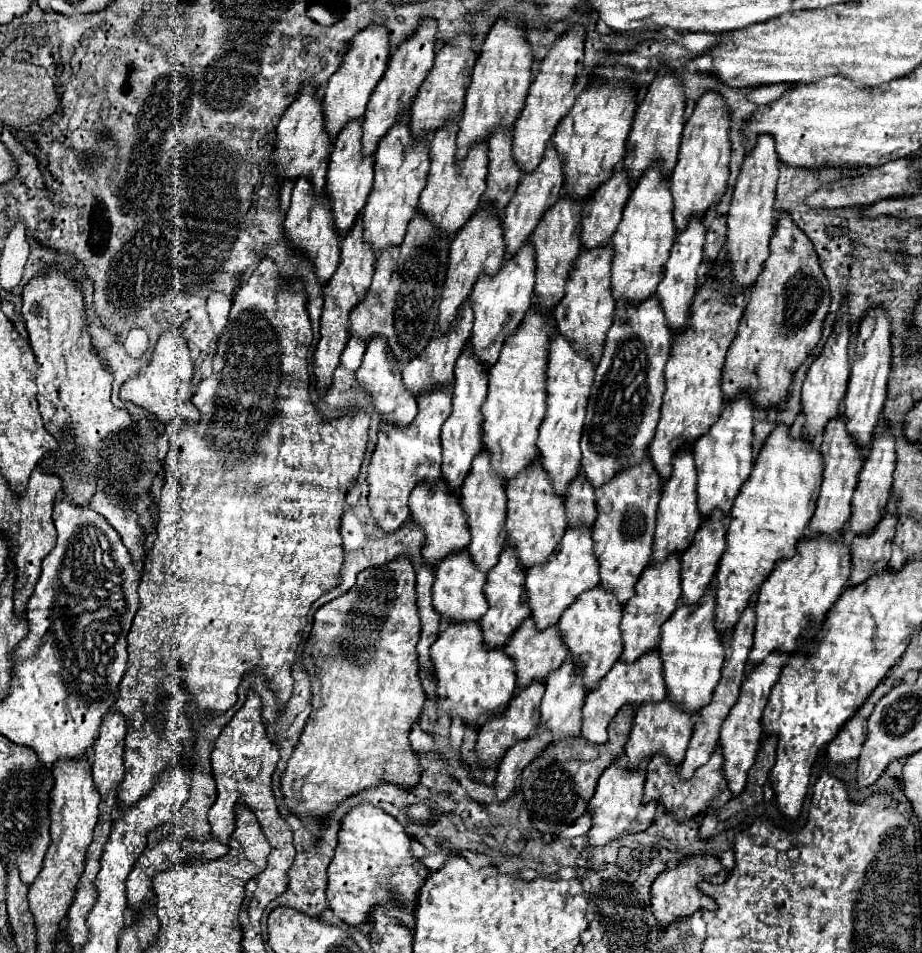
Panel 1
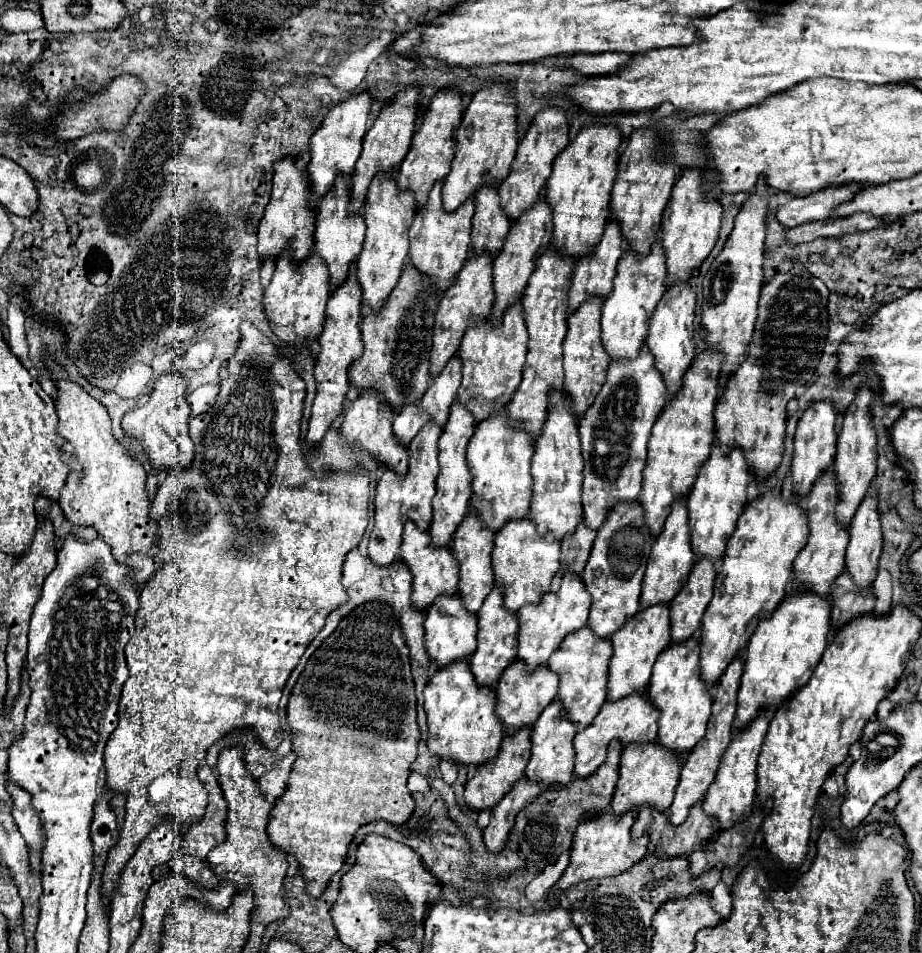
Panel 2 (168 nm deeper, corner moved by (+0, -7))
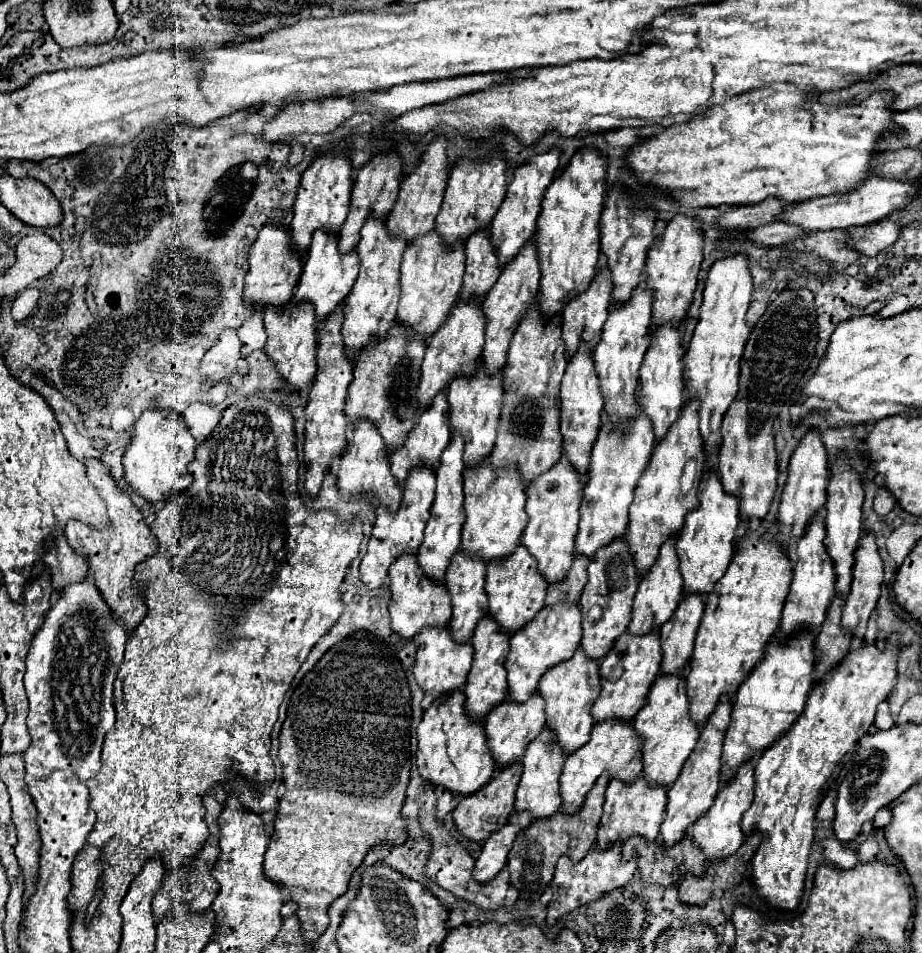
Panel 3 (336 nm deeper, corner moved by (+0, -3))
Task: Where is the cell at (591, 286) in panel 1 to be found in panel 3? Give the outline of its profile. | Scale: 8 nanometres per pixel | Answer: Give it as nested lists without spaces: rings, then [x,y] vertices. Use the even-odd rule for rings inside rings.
[[[581,342],[577,352],[569,356],[567,370],[561,382],[561,434],[563,434],[563,448],[569,454],[569,460],[581,470],[581,480],[585,482],[585,470],[589,466],[591,446],[597,438],[597,430],[601,424],[603,414],[603,394],[599,390],[599,376],[593,362],[591,346]]]

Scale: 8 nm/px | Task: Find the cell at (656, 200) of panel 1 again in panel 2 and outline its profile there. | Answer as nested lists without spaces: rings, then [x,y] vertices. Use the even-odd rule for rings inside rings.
[[[659,242],[653,244],[651,254],[641,258],[633,254],[633,250],[625,250],[617,266],[613,292],[603,302],[603,314],[601,314],[601,342],[611,360],[631,360],[643,348],[649,330],[649,318],[657,302],[665,294],[665,278],[667,278],[665,256]]]

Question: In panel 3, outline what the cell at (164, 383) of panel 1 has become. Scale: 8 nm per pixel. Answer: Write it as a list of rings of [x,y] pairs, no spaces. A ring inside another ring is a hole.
[[[149,408],[143,410],[141,418],[135,424],[135,434],[133,440],[123,456],[123,466],[125,466],[125,480],[131,484],[143,498],[147,498],[151,504],[163,502],[169,494],[185,490],[191,486],[191,474],[187,472],[187,464],[195,458],[195,438],[189,434],[187,424],[181,416],[175,416],[171,410],[165,408]]]

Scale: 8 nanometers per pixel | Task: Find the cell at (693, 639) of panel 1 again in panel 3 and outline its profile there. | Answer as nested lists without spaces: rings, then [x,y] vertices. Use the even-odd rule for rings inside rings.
[[[659,674],[649,688],[645,706],[633,718],[635,730],[643,736],[643,772],[649,782],[671,786],[685,760],[699,740],[699,726],[689,716],[689,696],[683,674]]]

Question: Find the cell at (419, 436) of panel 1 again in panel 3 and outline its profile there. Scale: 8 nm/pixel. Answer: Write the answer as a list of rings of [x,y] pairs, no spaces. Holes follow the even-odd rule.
[[[417,466],[409,472],[409,478],[403,488],[403,500],[397,512],[391,512],[387,506],[377,508],[377,518],[373,524],[373,532],[369,538],[367,554],[361,562],[361,580],[369,588],[383,586],[387,582],[387,570],[395,558],[399,558],[403,552],[417,552],[417,548],[423,542],[423,530],[429,520],[429,510],[435,498],[435,472],[425,466]]]

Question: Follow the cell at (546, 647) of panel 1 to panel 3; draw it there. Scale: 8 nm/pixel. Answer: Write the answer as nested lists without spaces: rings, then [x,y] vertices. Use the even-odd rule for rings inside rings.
[[[535,692],[527,702],[509,700],[509,696],[497,704],[485,718],[485,734],[489,734],[489,746],[493,746],[493,754],[497,754],[497,766],[515,762],[525,752],[525,746],[543,730],[545,726],[545,698]]]

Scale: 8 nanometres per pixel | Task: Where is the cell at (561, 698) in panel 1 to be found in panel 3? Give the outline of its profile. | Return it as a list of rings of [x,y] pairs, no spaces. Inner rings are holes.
[[[547,726],[539,732],[539,736],[529,742],[525,756],[523,756],[523,776],[517,788],[517,800],[515,800],[515,810],[529,810],[533,818],[547,818],[555,814],[561,808],[561,794],[559,794],[559,778],[563,772],[563,762],[565,762],[565,752],[557,744],[557,738],[553,730]]]

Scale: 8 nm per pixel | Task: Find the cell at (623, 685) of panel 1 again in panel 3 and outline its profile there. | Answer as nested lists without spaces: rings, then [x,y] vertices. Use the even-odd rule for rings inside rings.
[[[603,720],[595,722],[591,738],[585,746],[577,748],[575,752],[567,754],[563,774],[561,774],[561,796],[563,796],[563,810],[565,812],[577,812],[583,804],[585,794],[593,788],[595,780],[607,770],[611,778],[621,778],[623,782],[631,782],[631,778],[637,778],[643,770],[643,740],[635,732],[631,722],[625,720]]]

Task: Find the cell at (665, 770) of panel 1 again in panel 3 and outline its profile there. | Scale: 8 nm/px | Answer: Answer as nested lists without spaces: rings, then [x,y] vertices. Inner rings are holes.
[[[687,834],[675,846],[663,846],[659,838],[649,842],[649,844],[641,836],[627,838],[623,842],[623,858],[627,860],[627,858],[633,858],[635,854],[639,856],[637,864],[639,864],[639,872],[641,872],[641,878],[645,880],[645,884],[663,884],[663,886],[669,886],[669,884],[675,884],[687,872],[693,872],[697,876],[701,876],[705,872],[705,854],[703,854],[703,850],[699,850],[693,844],[693,838],[689,838]]]

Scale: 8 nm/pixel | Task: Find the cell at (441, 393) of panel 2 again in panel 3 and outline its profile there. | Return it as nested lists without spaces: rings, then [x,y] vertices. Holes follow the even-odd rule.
[[[441,390],[433,402],[421,412],[417,424],[413,426],[413,430],[407,434],[407,440],[401,448],[397,448],[395,452],[391,452],[389,460],[391,460],[391,466],[393,466],[393,474],[395,478],[401,478],[401,482],[407,480],[409,476],[409,470],[415,468],[417,464],[419,466],[429,466],[429,468],[435,468],[439,458],[441,458],[441,452],[445,450],[445,446],[449,444],[451,440],[451,428],[449,428],[449,402],[447,402],[447,390]]]

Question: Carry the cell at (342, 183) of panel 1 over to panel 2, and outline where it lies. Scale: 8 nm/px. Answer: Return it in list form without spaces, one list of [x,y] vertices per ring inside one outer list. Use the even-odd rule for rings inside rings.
[[[339,176],[335,180],[335,186],[325,194],[325,198],[321,198],[319,216],[315,222],[315,250],[313,250],[329,268],[331,290],[335,290],[337,286],[341,286],[345,282],[345,278],[349,274],[349,266],[361,254],[361,246],[363,246],[363,238],[365,238],[363,218],[359,214],[357,214],[357,218],[347,216],[347,206],[349,206],[349,182],[345,182],[345,178]]]

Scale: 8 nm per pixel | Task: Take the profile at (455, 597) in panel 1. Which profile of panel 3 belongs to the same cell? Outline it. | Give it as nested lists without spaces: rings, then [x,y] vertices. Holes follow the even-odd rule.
[[[425,626],[413,640],[419,646],[417,656],[415,656],[415,680],[419,682],[419,686],[431,694],[433,698],[441,696],[443,692],[449,690],[457,690],[465,686],[469,668],[473,664],[473,646],[461,644],[457,642],[451,634],[449,634],[449,626]]]

